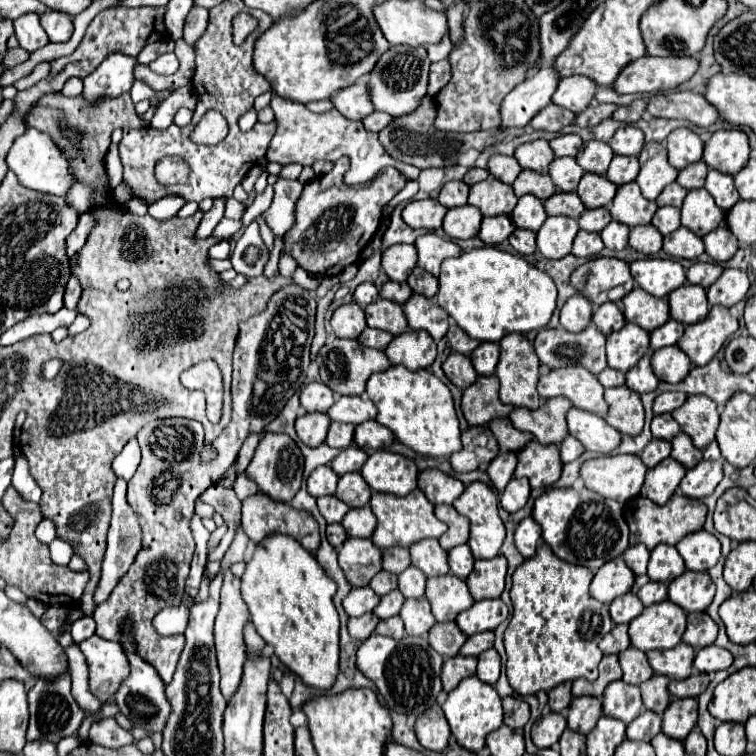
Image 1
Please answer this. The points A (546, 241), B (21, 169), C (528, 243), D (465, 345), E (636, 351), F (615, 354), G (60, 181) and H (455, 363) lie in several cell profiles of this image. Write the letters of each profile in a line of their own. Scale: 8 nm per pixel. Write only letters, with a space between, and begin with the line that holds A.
A
B G
C
D
E F
H

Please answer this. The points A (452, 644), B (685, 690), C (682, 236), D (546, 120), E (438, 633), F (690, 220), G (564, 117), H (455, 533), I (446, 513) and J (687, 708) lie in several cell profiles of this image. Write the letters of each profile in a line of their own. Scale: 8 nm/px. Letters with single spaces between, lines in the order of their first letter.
A E
B
C
D G
F
H I
J

